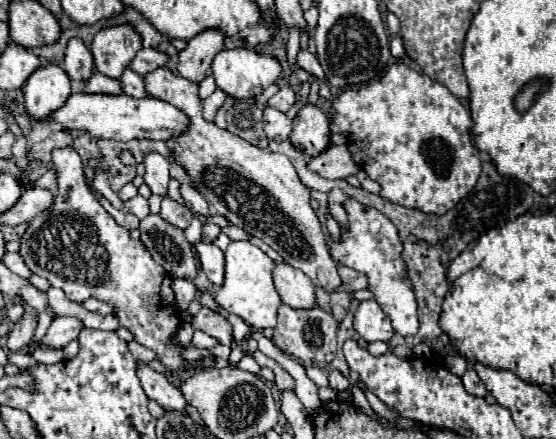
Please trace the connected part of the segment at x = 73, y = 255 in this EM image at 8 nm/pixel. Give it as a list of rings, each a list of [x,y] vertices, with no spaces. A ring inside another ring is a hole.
[[[69,145],[53,149],[53,167],[57,171],[59,193],[53,205],[41,211],[21,237],[21,257],[31,273],[47,277],[51,287],[63,289],[65,297],[73,303],[83,303],[93,297],[109,303],[121,327],[127,327],[135,341],[157,353],[161,365],[171,371],[169,381],[175,387],[199,373],[201,359],[187,361],[181,353],[187,347],[173,343],[179,329],[179,311],[175,309],[175,293],[171,289],[171,275],[153,261],[141,239],[131,239],[129,229],[115,223],[115,219],[93,197],[83,175],[79,153]],[[103,247],[103,257],[99,249]]]

